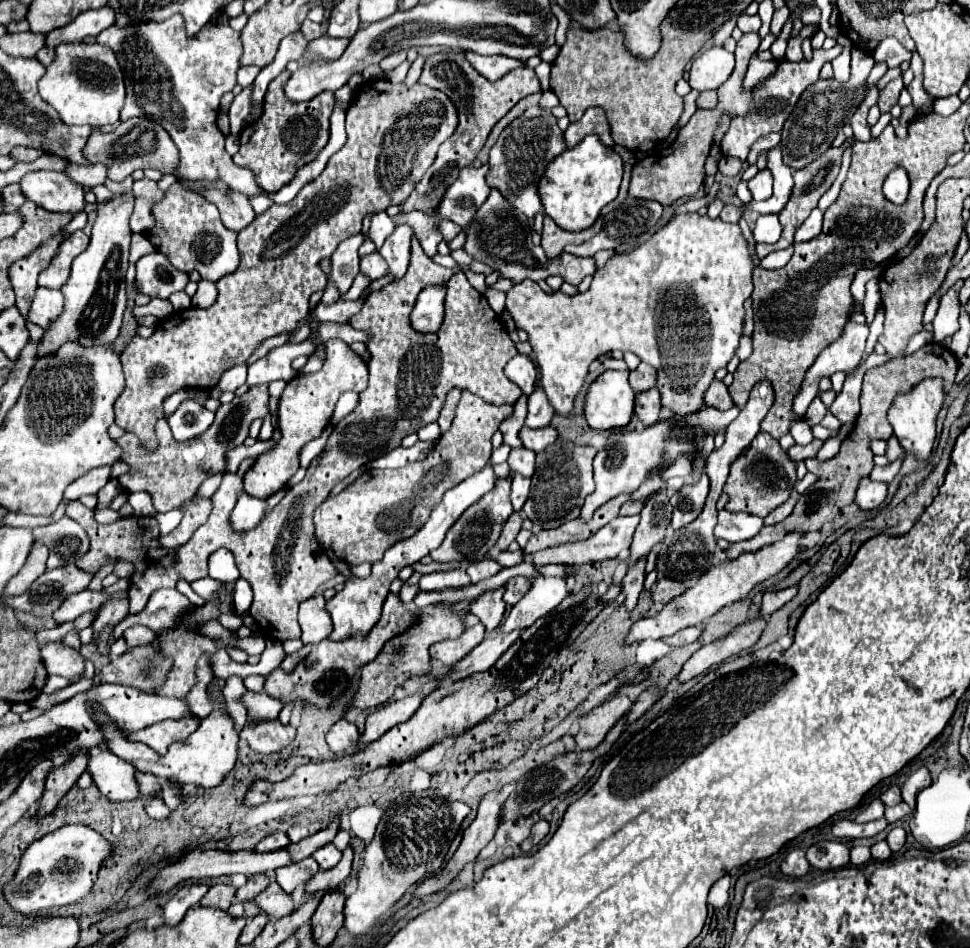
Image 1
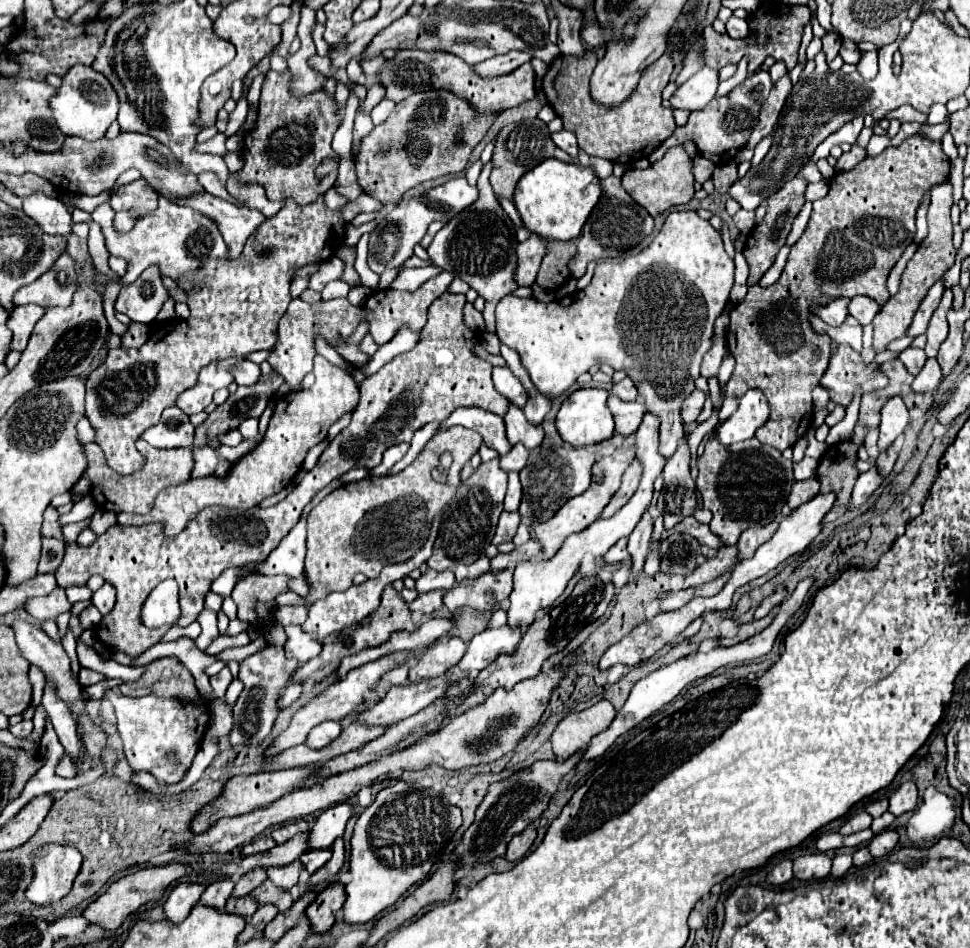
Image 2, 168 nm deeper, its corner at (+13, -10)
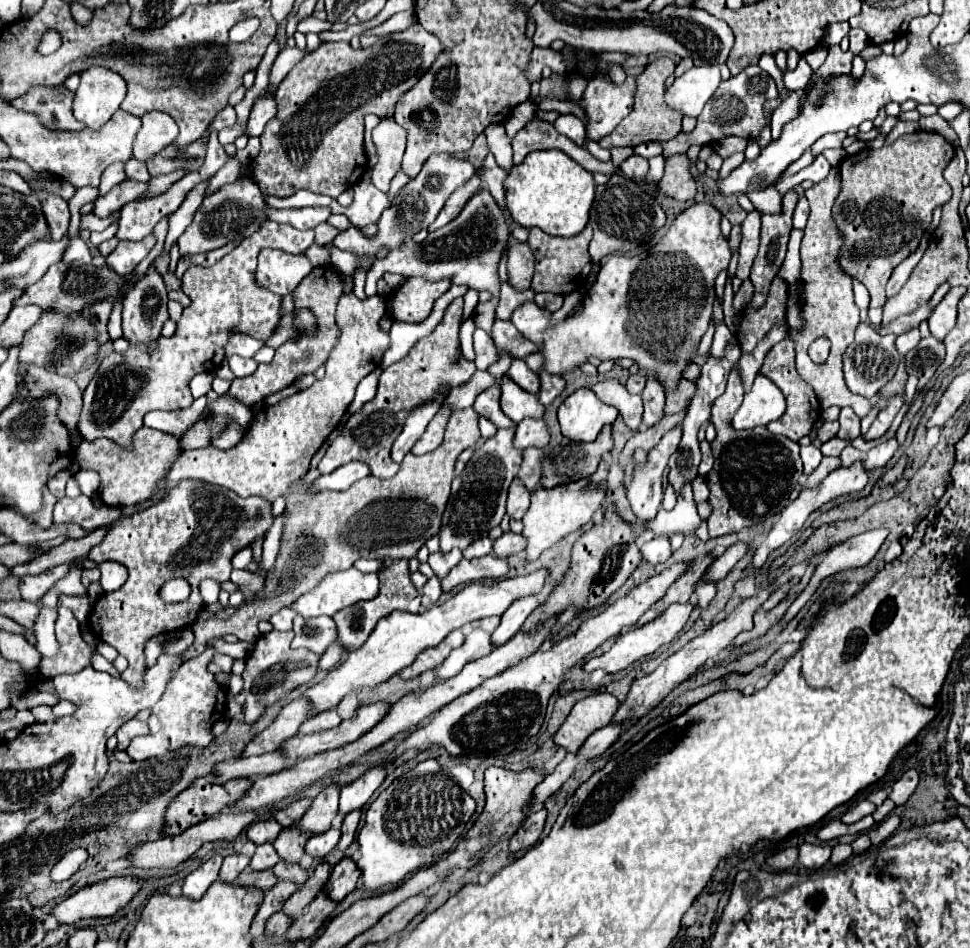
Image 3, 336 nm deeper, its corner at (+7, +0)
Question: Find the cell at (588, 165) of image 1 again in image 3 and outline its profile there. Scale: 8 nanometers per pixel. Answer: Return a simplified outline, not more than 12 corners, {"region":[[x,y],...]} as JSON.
{"region":[[535,151],[507,175],[523,227],[575,237],[593,175],[563,151]]}

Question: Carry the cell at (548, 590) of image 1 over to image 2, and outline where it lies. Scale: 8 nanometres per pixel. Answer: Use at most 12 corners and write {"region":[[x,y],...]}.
{"region":[[511,627],[477,633],[461,671],[481,671],[497,655],[513,651],[523,631]]}

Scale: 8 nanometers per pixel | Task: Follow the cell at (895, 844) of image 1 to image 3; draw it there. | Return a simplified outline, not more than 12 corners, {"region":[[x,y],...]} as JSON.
{"region":[[889,815],[881,823],[869,829],[869,839],[873,845],[889,839],[901,819]]}

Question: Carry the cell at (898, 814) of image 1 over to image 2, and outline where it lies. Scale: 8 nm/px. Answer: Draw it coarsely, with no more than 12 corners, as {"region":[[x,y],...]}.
{"region":[[885,811],[873,819],[871,831],[877,835],[885,831],[895,817]]}

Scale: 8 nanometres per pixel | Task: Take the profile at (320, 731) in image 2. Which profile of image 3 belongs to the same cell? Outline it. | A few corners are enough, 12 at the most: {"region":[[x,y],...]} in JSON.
{"region":[[335,709],[307,719],[299,733],[311,735],[333,729],[341,723]]}

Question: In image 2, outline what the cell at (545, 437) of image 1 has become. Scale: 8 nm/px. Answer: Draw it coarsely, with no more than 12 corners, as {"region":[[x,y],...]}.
{"region":[[517,405],[505,417],[511,445],[525,443],[531,451],[543,441],[543,427],[525,419]]}

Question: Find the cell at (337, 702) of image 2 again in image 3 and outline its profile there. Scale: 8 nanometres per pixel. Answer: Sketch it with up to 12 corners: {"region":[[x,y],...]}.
{"region":[[305,697],[291,701],[245,747],[243,757],[279,749],[317,713]]}

